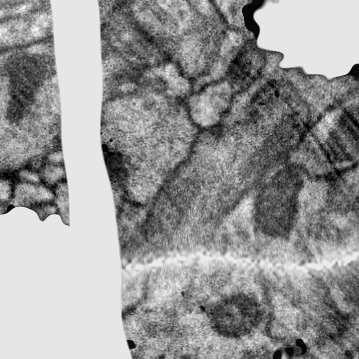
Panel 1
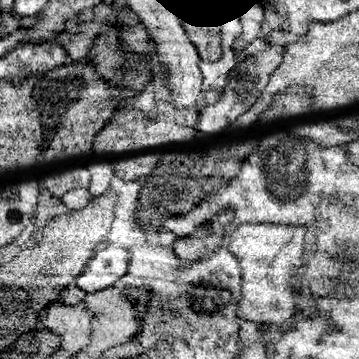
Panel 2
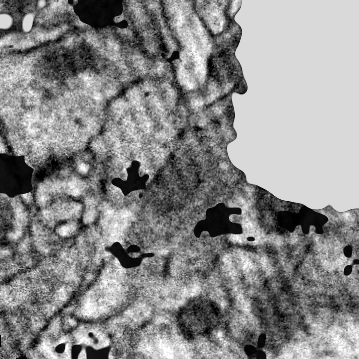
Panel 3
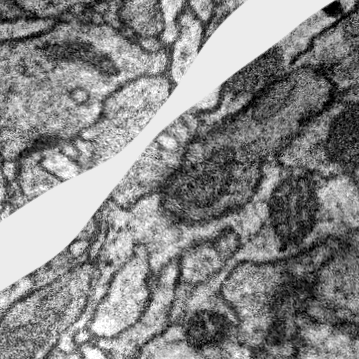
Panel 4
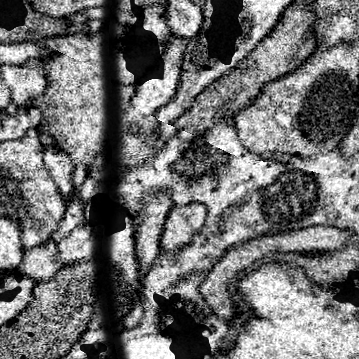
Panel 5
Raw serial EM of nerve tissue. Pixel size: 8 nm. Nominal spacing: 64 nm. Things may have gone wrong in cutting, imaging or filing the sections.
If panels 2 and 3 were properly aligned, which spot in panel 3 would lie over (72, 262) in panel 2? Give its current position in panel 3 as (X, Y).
(64, 289)

